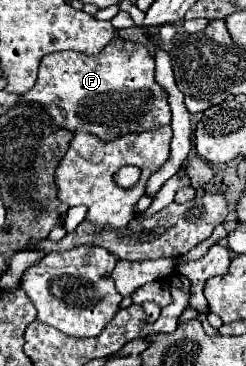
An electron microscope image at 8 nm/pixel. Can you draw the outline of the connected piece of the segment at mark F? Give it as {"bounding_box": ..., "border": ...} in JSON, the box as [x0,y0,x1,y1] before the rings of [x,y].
{"bounding_box":[19,38,171,142],"border":[[[113,38],[107,48],[95,56],[85,56],[81,52],[55,52],[45,56],[39,66],[37,84],[19,98],[19,104],[39,104],[51,116],[53,126],[69,128],[73,134],[93,134],[101,142],[111,142],[125,134],[147,132],[171,122],[167,92],[155,80],[153,56],[143,44],[123,38]]]}

